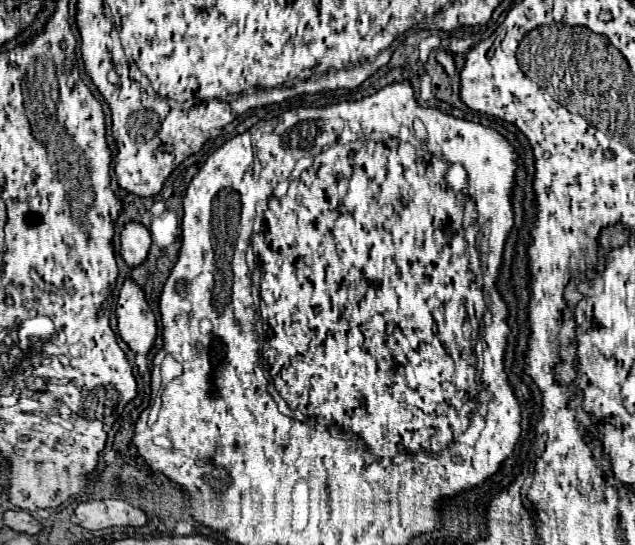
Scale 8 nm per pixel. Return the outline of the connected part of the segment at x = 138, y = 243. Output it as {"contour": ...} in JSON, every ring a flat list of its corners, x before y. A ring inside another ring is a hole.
{"contour":[[128,223,122,231,120,255,128,267,138,267,148,257,152,245,150,231,142,223]]}

